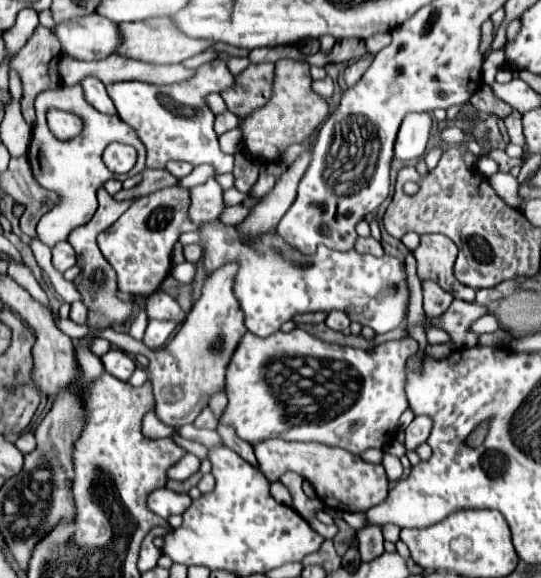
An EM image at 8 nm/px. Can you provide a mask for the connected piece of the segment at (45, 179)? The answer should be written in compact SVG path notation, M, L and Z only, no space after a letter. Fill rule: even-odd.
M61 86L57 90L47 90L47 92L41 92L35 100L35 110L37 110L37 124L33 128L33 140L31 140L31 146L29 146L29 152L27 152L27 158L29 158L29 164L31 164L31 170L33 170L33 176L35 180L55 192L59 196L59 202L47 212L41 216L39 224L37 224L37 238L53 248L57 242L63 242L67 240L69 232L77 226L83 226L91 220L91 216L95 214L95 208L97 208L97 198L95 198L95 192L101 184L105 184L107 180L111 178L117 178L117 180L125 180L125 178L131 178L135 174L139 174L143 168L145 168L145 146L143 142L139 140L137 132L125 124L123 120L119 120L119 116L115 114L103 114L103 112L97 112L95 108L91 108L91 104L87 104L83 100L83 90L81 86ZM49 108L59 108L59 110L67 110L67 112L75 112L77 116L81 116L83 120L83 132L77 136L77 138L71 138L67 142L61 142L57 140L49 128L47 128L47 120L45 120L45 112ZM111 142L121 142L121 144L131 144L135 150L137 150L137 164L131 172L119 176L119 174L113 174L105 164L103 164L103 150L111 144Z

